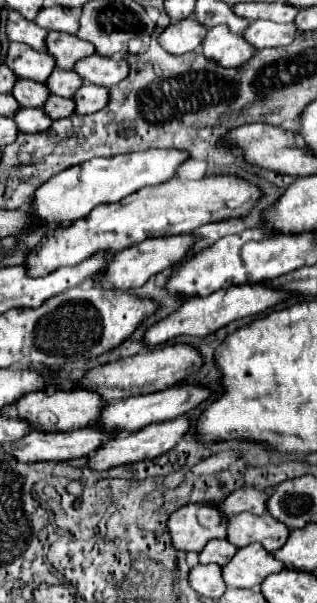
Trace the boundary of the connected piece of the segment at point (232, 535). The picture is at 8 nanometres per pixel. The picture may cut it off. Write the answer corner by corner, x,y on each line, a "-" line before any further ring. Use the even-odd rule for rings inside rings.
237,514
227,520
227,542
241,548
253,542
259,542
269,554
277,552
285,538
289,536
289,530
283,524
277,524
273,516
253,516
253,514

